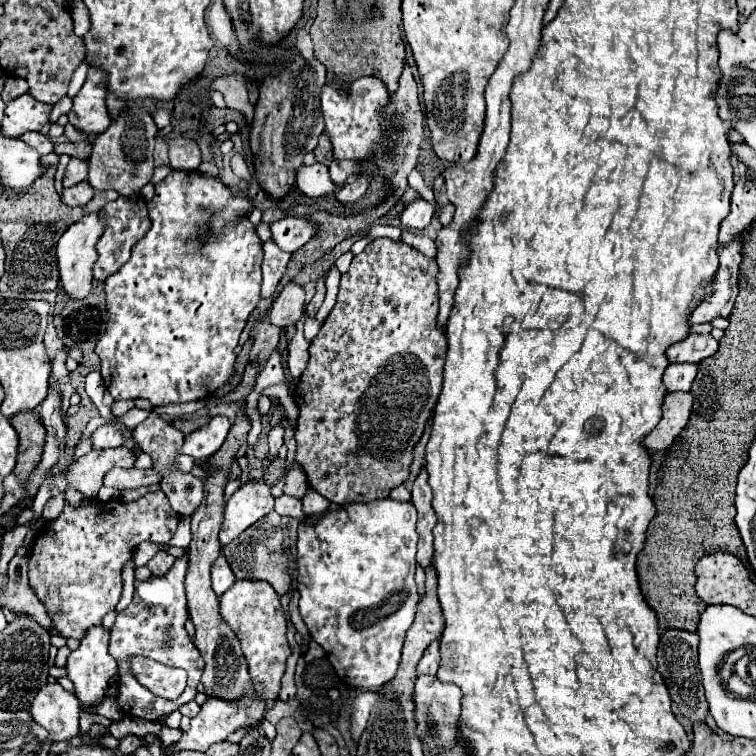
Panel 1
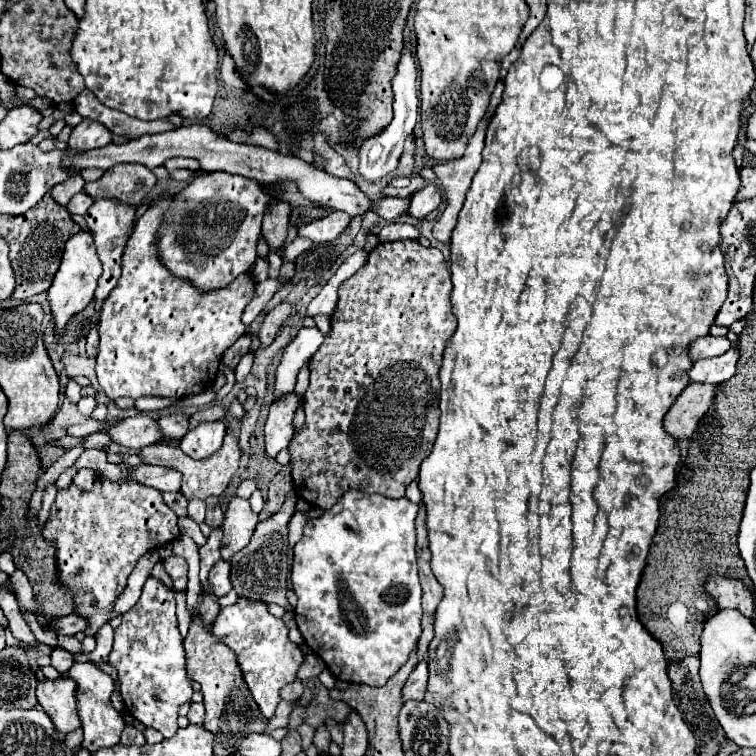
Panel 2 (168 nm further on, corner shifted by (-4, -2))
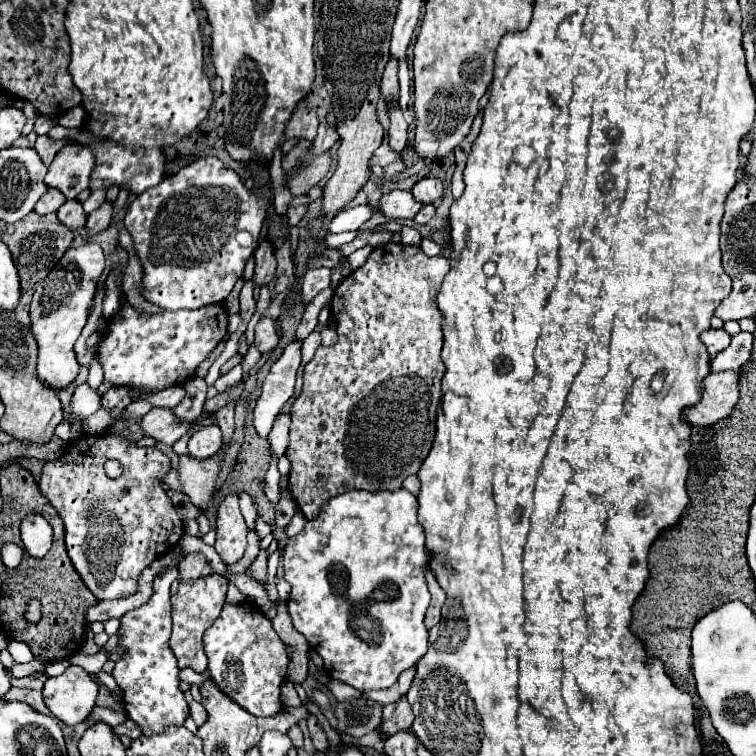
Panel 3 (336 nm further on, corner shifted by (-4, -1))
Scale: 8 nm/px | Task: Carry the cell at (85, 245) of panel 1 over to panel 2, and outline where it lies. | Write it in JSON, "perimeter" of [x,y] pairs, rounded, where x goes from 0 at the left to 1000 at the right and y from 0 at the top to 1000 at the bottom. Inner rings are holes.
{"perimeter":[[[103,307],[103,310],[98,310],[87,320],[79,354],[77,354],[77,360],[74,360],[71,370],[69,370],[69,378],[63,381],[66,415],[71,421],[71,439],[74,439],[77,447],[85,442],[85,434],[93,426],[93,421],[101,418],[103,413],[108,413],[119,402],[119,397],[124,394],[132,362],[135,362],[135,347],[130,341],[122,310],[119,307]]]}

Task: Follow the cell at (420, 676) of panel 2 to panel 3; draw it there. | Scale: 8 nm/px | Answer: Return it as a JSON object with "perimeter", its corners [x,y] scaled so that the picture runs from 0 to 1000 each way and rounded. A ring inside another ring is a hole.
{"perimeter":[[[537,919],[529,922],[526,930],[505,935],[505,970],[511,975],[521,972],[529,964],[542,964],[545,954],[548,954],[548,943],[545,943],[545,933],[540,933]]]}

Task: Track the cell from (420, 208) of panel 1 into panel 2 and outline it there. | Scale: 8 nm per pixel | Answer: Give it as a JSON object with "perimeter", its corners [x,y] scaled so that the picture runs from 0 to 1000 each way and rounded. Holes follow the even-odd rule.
{"perimeter":[[[563,243],[558,251],[548,254],[542,259],[542,275],[540,283],[558,291],[563,283],[569,283],[571,278],[579,278],[579,272],[585,270],[585,259],[577,243]]]}

